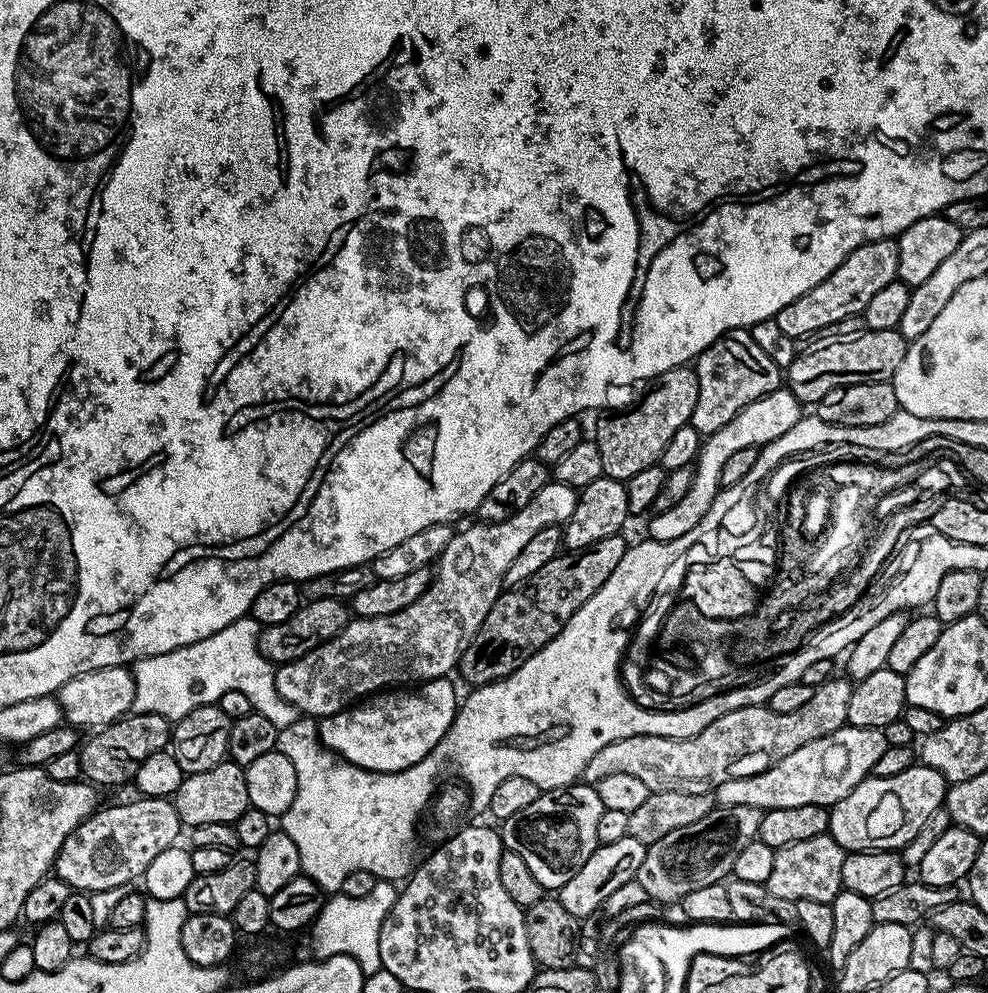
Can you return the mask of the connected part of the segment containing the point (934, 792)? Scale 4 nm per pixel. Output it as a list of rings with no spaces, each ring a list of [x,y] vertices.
[[[916,762],[911,768],[902,770],[890,778],[869,775],[846,798],[831,805],[828,814],[827,835],[838,842],[838,846],[849,852],[887,852],[903,849],[904,845],[922,830],[926,818],[934,814],[944,803],[946,781],[938,770],[927,768]]]

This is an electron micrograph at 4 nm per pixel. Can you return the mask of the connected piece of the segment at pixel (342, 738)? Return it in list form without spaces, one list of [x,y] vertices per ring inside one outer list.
[[[441,678],[429,680],[411,690],[384,690],[355,706],[325,716],[318,724],[320,742],[337,756],[371,772],[406,770],[414,766],[414,762],[422,762],[422,758],[426,758],[426,754],[430,754],[434,746],[440,744],[440,739],[448,733],[454,722],[458,696],[456,700],[456,688],[450,681],[451,679]]]

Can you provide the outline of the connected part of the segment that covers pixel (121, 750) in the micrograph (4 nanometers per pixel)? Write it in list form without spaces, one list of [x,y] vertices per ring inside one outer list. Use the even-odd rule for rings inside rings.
[[[132,712],[102,729],[93,731],[89,735],[92,737],[85,744],[83,741],[78,748],[83,779],[101,789],[116,788],[127,780],[128,783],[135,781],[138,766],[142,766],[142,762],[146,762],[150,754],[158,754],[169,747],[172,730],[173,725],[162,714]]]

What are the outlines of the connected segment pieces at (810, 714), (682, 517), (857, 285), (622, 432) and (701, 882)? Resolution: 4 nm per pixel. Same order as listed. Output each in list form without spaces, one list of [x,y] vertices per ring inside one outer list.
[[[847,678],[825,680],[823,684],[815,685],[810,699],[791,714],[778,714],[763,704],[746,706],[730,710],[730,714],[722,714],[722,718],[710,722],[706,730],[690,738],[679,740],[638,734],[622,738],[618,742],[610,742],[610,746],[602,746],[602,750],[598,750],[598,754],[594,754],[590,762],[586,762],[583,783],[595,786],[609,774],[630,774],[641,780],[649,792],[712,792],[722,786],[722,782],[765,772],[770,766],[782,762],[786,754],[794,754],[794,750],[806,746],[806,742],[826,738],[826,734],[834,734],[834,730],[845,727],[850,714],[850,694],[853,687],[853,681]]]
[[[788,387],[775,388],[770,394],[750,402],[722,430],[710,434],[700,445],[700,452],[696,456],[696,463],[692,468],[692,481],[690,490],[678,501],[678,506],[670,506],[670,510],[655,513],[648,524],[647,535],[654,540],[670,542],[674,538],[682,538],[682,534],[690,534],[690,530],[700,528],[708,519],[708,511],[717,497],[721,495],[720,479],[722,478],[722,466],[737,450],[746,450],[746,446],[760,448],[763,445],[782,438],[799,422],[802,415],[802,405],[798,398]]]
[[[867,240],[858,246],[842,261],[834,271],[818,286],[806,290],[794,302],[786,302],[782,310],[774,317],[788,337],[803,341],[803,336],[812,336],[815,332],[823,333],[832,324],[842,322],[842,318],[859,316],[866,310],[870,297],[878,290],[883,290],[890,282],[898,279],[898,246],[896,240]]]
[[[695,367],[666,370],[651,381],[649,388],[652,389],[633,408],[625,412],[605,411],[605,416],[596,424],[594,439],[602,454],[602,470],[610,478],[626,482],[634,478],[634,474],[646,470],[646,466],[659,464],[662,450],[666,450],[670,438],[674,438],[674,433],[691,421],[698,402]]]
[[[717,806],[699,822],[681,826],[666,834],[666,838],[647,845],[646,858],[642,858],[635,880],[646,890],[649,901],[661,906],[679,905],[686,894],[694,894],[694,890],[702,890],[702,886],[721,883],[724,875],[731,873],[740,851],[759,837],[763,817],[764,812],[754,806]]]

